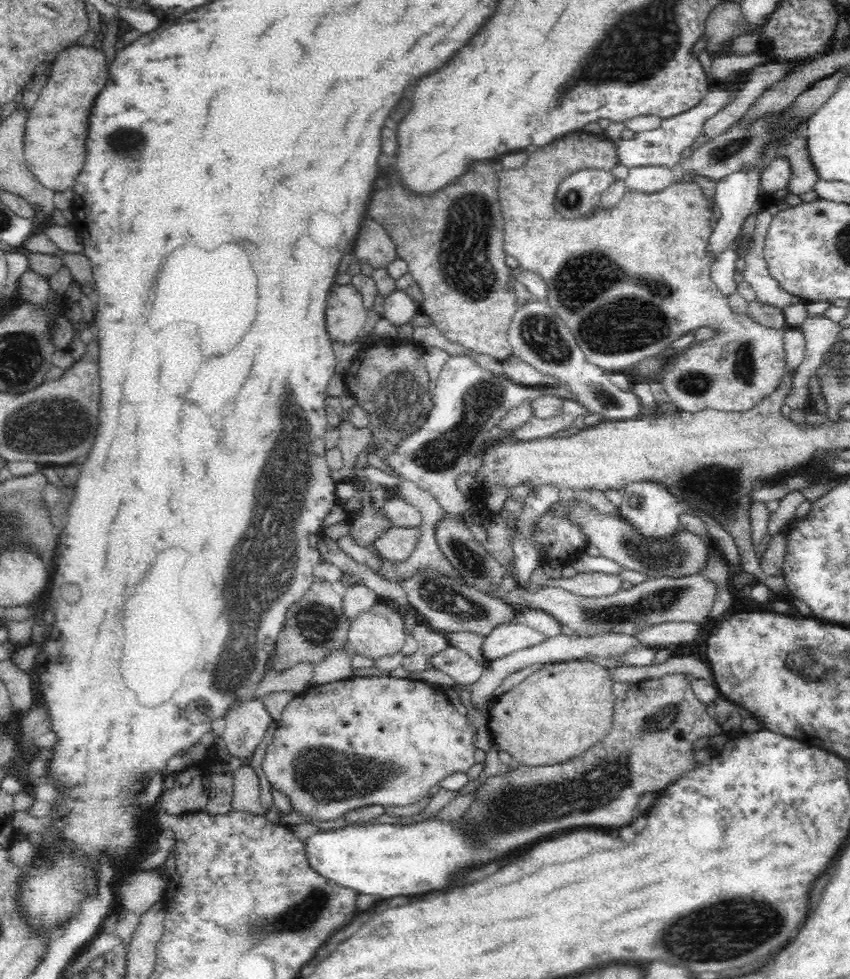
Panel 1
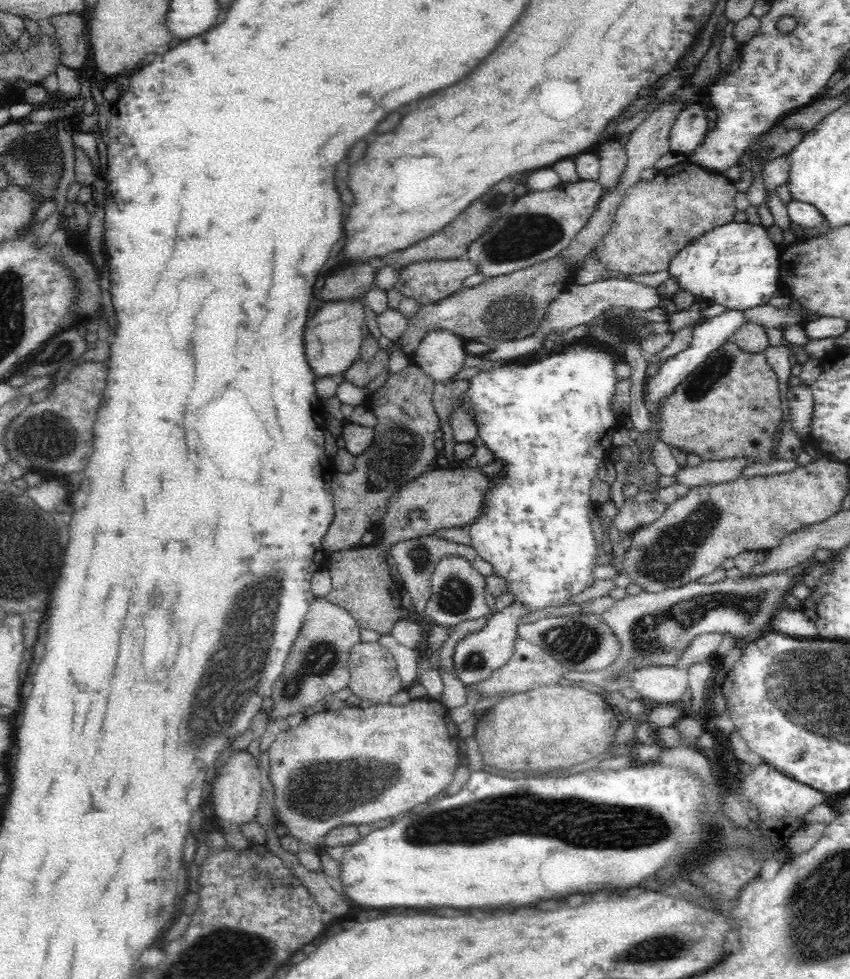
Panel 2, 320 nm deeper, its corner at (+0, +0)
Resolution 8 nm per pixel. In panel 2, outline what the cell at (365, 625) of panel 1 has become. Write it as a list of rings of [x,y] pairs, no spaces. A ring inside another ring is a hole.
[[[360,642],[352,647],[349,652],[349,671],[350,678],[348,687],[353,694],[353,698],[359,702],[366,700],[372,704],[390,704],[390,699],[398,692],[404,690],[396,663],[392,654],[375,642]]]

